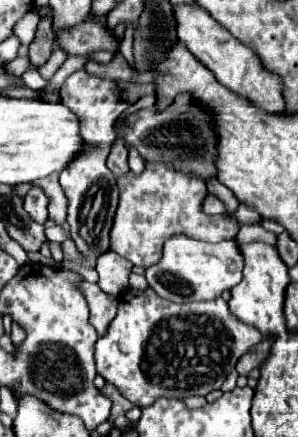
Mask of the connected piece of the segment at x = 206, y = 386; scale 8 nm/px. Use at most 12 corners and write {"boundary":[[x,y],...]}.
{"boundary":[[129,288],[97,374],[139,408],[221,388],[261,340],[223,298]]}

